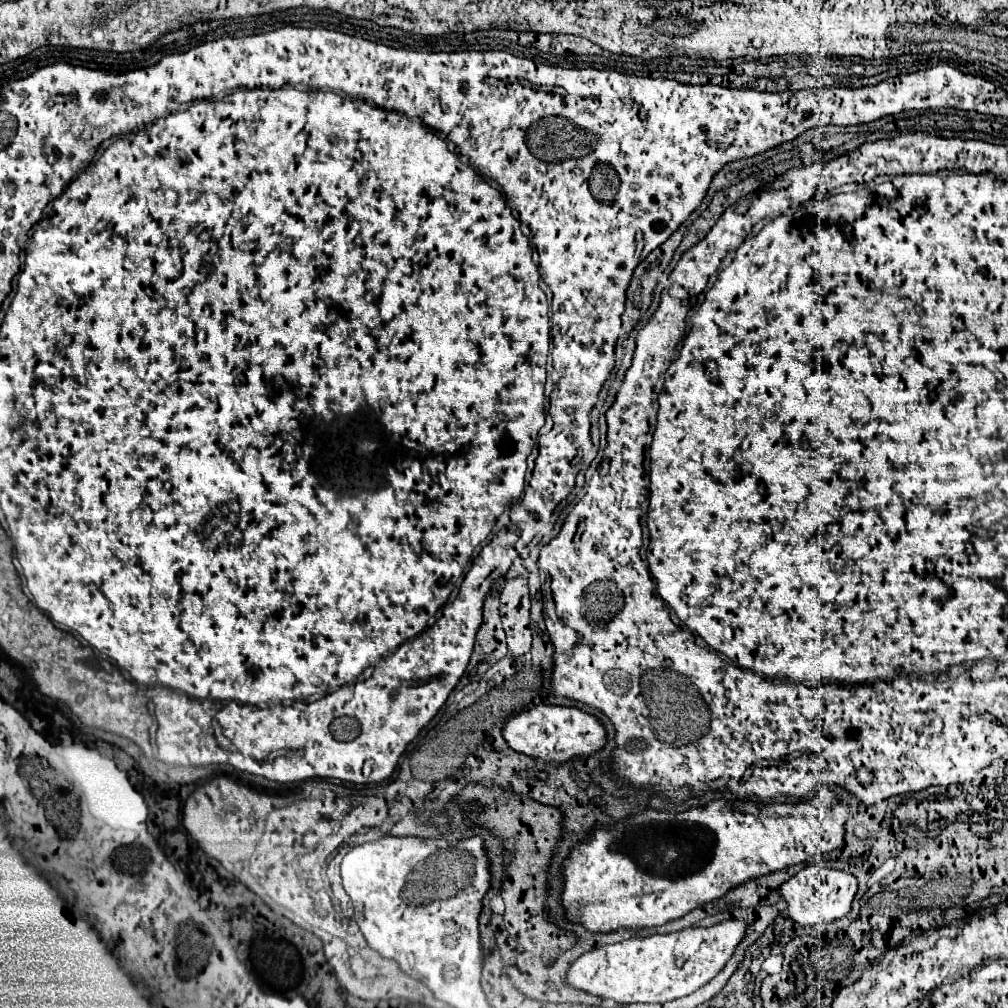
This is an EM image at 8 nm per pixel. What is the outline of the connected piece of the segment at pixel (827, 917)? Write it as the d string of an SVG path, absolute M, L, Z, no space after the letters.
M808 865L782 884L779 891L786 903L786 908L781 913L793 919L796 925L810 927L820 923L832 923L834 919L842 919L844 915L848 915L858 885L856 877L846 871L836 871L824 865Z

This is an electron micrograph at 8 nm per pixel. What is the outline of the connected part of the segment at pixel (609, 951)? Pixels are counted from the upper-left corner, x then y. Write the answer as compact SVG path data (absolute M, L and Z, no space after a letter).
M730 919L730 921L722 921L714 927L690 927L690 929L682 929L670 935L648 935L642 939L628 939L622 943L614 943L614 945L604 945L598 947L594 951L588 951L584 955L580 955L572 967L566 973L566 983L574 989L586 991L594 997L600 999L612 999L620 1005L628 1005L628 1003L664 1003L664 1001L672 1001L684 995L694 993L696 989L700 989L702 985L706 985L728 961L728 957L732 957L732 949L740 943L744 935L744 923Z

